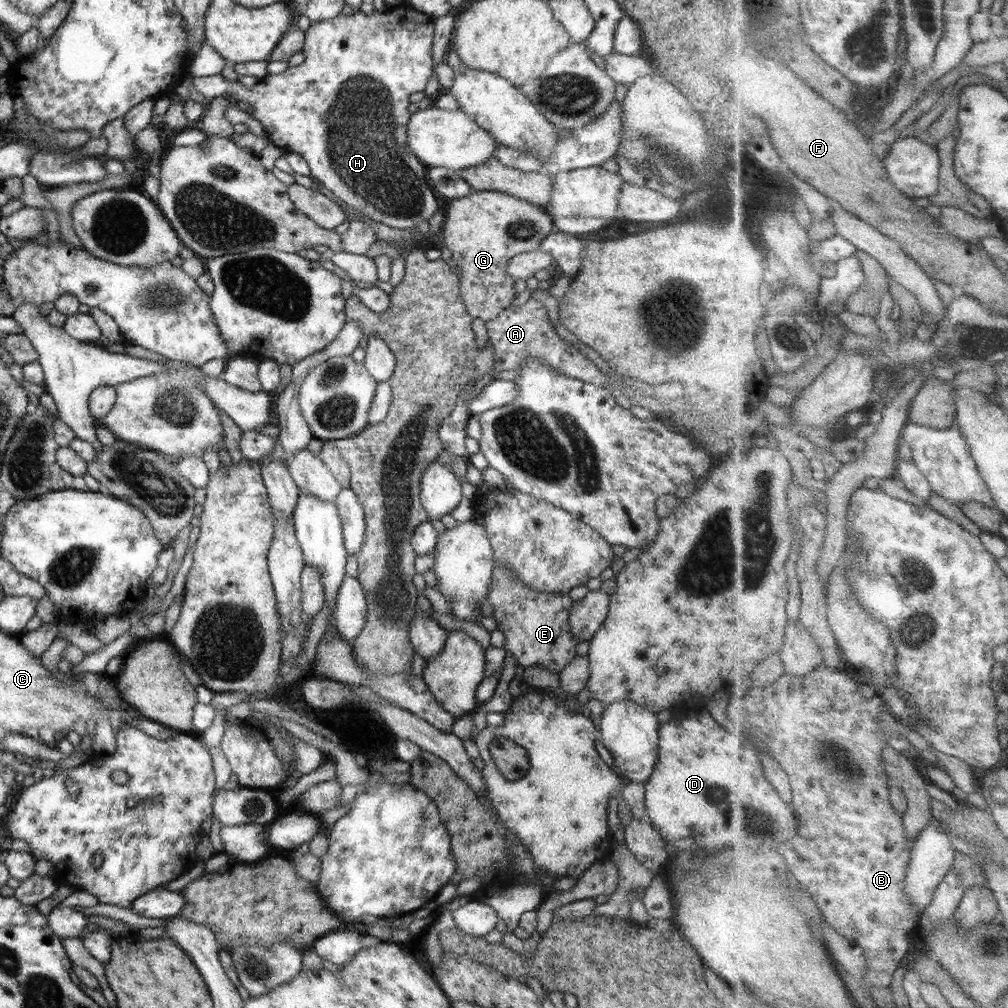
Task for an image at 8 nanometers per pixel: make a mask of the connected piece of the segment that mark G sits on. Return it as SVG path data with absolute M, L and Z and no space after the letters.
M472 189L468 196L452 199L446 208L446 217L441 225L441 236L446 246L452 252L452 257L462 271L460 279L460 294L465 304L466 312L474 318L484 322L497 317L505 308L508 308L516 295L514 279L506 272L509 260L517 254L530 252L539 248L541 242L550 234L556 232L552 214L545 208L534 206L526 200L510 196L504 192Z

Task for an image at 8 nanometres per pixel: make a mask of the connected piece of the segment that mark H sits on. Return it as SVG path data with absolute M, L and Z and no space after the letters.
M406 4L392 6L384 12L374 9L370 14L363 13L362 11L356 11L353 15L340 14L332 20L311 23L305 31L305 40L301 51L304 54L305 60L302 64L289 66L280 74L267 74L252 89L247 89L238 80L228 81L221 74L192 77L192 84L200 94L203 94L210 100L217 96L226 95L232 100L232 103L237 104L240 101L250 102L255 108L252 118L254 118L255 123L263 126L269 142L272 142L272 144L284 149L288 153L296 152L296 154L300 154L309 164L311 170L309 176L314 178L314 180L318 180L322 186L334 193L334 196L337 196L338 200L345 201L346 204L350 205L350 208L355 208L358 209L358 212L362 212L362 216L378 221L378 224L387 224L388 226L401 229L413 228L421 222L432 218L434 212L439 210L438 200L436 200L436 196L434 196L430 183L425 176L428 166L412 154L410 147L407 145L408 137L406 134L406 123L409 121L411 115L408 98L414 92L424 92L426 83L433 74L433 19L430 15L424 14Z

